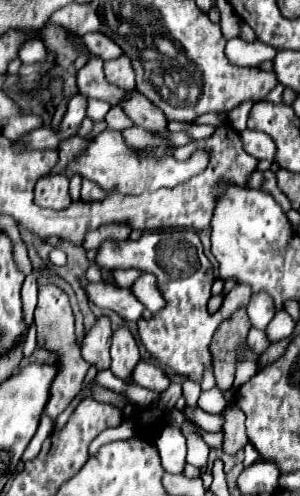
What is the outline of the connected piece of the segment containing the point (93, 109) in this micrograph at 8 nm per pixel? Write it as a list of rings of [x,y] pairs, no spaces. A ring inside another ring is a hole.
[[[93,98],[89,100],[89,106],[87,106],[87,118],[91,118],[93,122],[99,122],[105,118],[105,114],[109,112],[111,106],[107,106],[107,102],[95,102]]]

